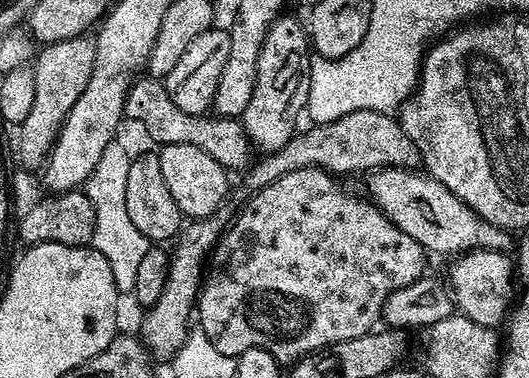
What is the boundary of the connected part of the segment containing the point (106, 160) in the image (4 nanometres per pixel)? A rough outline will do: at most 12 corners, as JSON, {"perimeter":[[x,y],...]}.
{"perimeter":[[114,140],[83,192],[95,208],[92,249],[132,291],[151,245],[127,216],[131,157]]}

